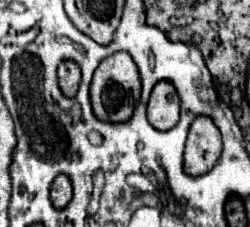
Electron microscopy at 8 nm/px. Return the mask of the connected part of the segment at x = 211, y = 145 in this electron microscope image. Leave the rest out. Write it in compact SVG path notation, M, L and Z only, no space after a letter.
M198 116L188 132L184 172L188 176L202 176L218 162L222 152L220 130L208 116Z

